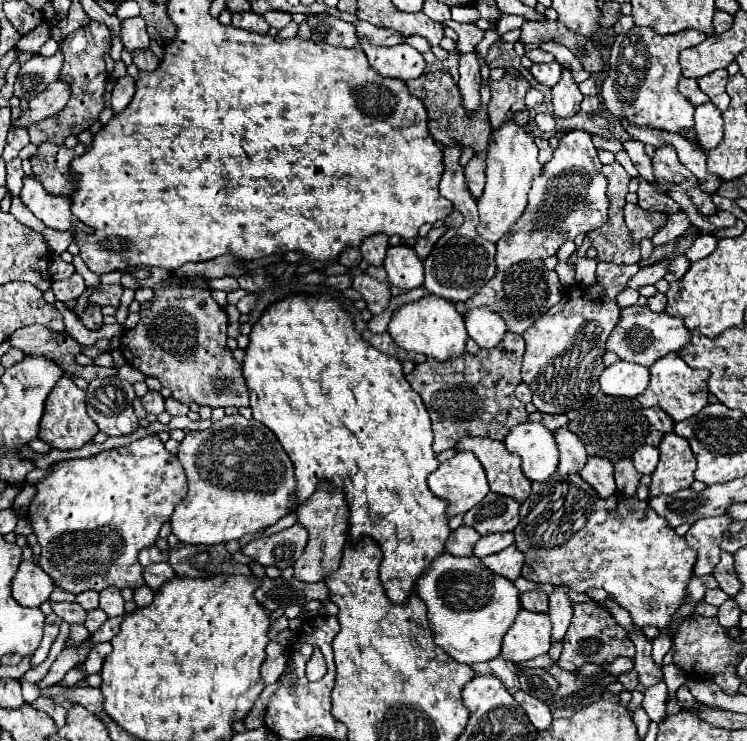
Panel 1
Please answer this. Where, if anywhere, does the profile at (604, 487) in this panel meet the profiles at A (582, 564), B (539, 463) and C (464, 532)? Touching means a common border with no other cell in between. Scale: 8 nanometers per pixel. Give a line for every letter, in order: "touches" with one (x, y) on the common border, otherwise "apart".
A: touches (594, 490)
B: apart
C: apart

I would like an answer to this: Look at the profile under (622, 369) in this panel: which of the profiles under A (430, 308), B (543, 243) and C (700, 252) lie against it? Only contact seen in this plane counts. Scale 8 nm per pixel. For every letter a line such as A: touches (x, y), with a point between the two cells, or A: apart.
A: apart
B: apart
C: apart

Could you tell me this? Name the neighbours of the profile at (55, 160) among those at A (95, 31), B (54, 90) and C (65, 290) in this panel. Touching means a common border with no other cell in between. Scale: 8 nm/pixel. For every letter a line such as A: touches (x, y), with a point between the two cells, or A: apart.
A: touches (51, 142)
B: apart
C: apart

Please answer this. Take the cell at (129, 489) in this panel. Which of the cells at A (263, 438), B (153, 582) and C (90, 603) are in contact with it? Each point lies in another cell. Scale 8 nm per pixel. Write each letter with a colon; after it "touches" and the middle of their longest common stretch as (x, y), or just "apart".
A: touches (187, 485)
B: touches (143, 576)
C: touches (86, 590)

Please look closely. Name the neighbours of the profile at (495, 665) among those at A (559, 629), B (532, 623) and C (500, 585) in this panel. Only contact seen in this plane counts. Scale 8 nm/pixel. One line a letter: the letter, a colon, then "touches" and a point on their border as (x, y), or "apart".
A: apart
B: touches (507, 660)
C: touches (485, 661)

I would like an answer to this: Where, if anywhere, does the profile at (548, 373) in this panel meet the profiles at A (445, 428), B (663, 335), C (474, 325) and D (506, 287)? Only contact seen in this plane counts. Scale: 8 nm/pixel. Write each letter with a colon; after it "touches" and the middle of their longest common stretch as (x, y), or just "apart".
A: touches (522, 358)
B: touches (613, 329)
C: apart
D: touches (545, 311)

